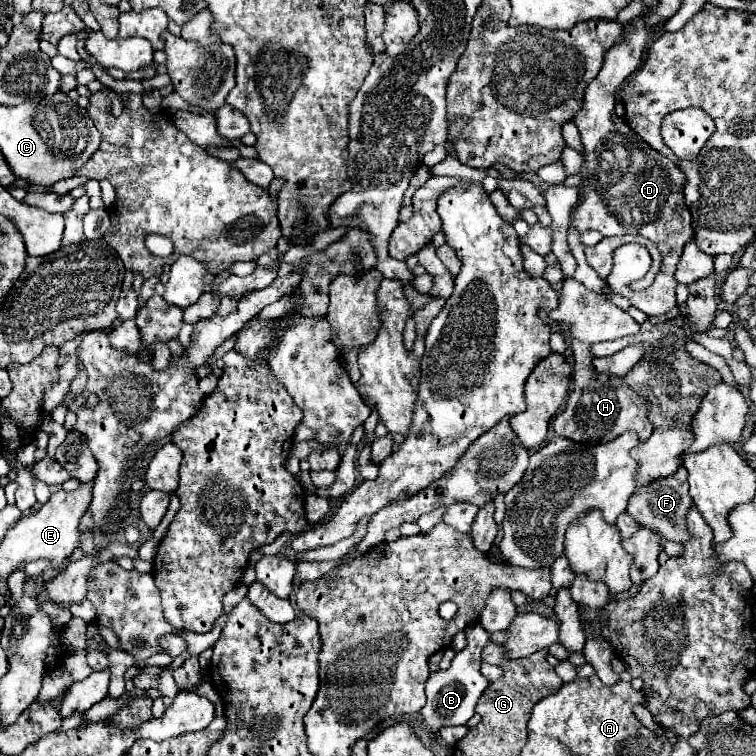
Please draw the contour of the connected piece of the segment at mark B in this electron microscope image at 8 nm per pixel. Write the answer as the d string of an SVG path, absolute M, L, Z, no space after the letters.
M480 622L470 624L464 632L468 638L468 646L456 654L456 658L452 660L452 666L448 670L430 674L430 678L426 682L428 700L426 700L426 706L420 710L420 716L422 716L422 728L428 734L438 734L442 726L466 724L474 716L474 708L476 708L482 692L488 688L488 680L480 672L480 664L482 664L480 654L490 636L486 630L482 630Z

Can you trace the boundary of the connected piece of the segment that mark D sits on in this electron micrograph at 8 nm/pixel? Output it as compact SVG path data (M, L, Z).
M642 18L626 24L626 38L622 44L612 46L604 56L604 66L600 74L590 82L584 94L584 106L574 118L584 144L584 162L580 174L584 182L580 184L584 192L582 204L574 210L572 224L578 232L598 230L602 236L644 236L654 242L662 254L662 266L650 288L642 292L628 292L626 298L632 306L648 316L660 316L676 308L676 284L674 272L686 242L694 236L692 216L684 204L684 172L666 156L650 148L640 140L634 130L620 120L614 112L616 92L620 84L642 64L642 54L648 42L648 28Z

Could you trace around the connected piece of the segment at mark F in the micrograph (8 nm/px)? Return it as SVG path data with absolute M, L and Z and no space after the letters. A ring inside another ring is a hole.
M680 466L676 474L672 474L666 480L656 480L652 482L648 488L644 488L638 494L632 494L630 502L628 502L628 514L640 522L646 524L654 530L658 530L662 534L664 540L672 540L672 542L686 542L686 538L690 538L690 532L686 530L686 514L690 512L694 500L688 494L688 482L686 482L688 474L686 468Z

